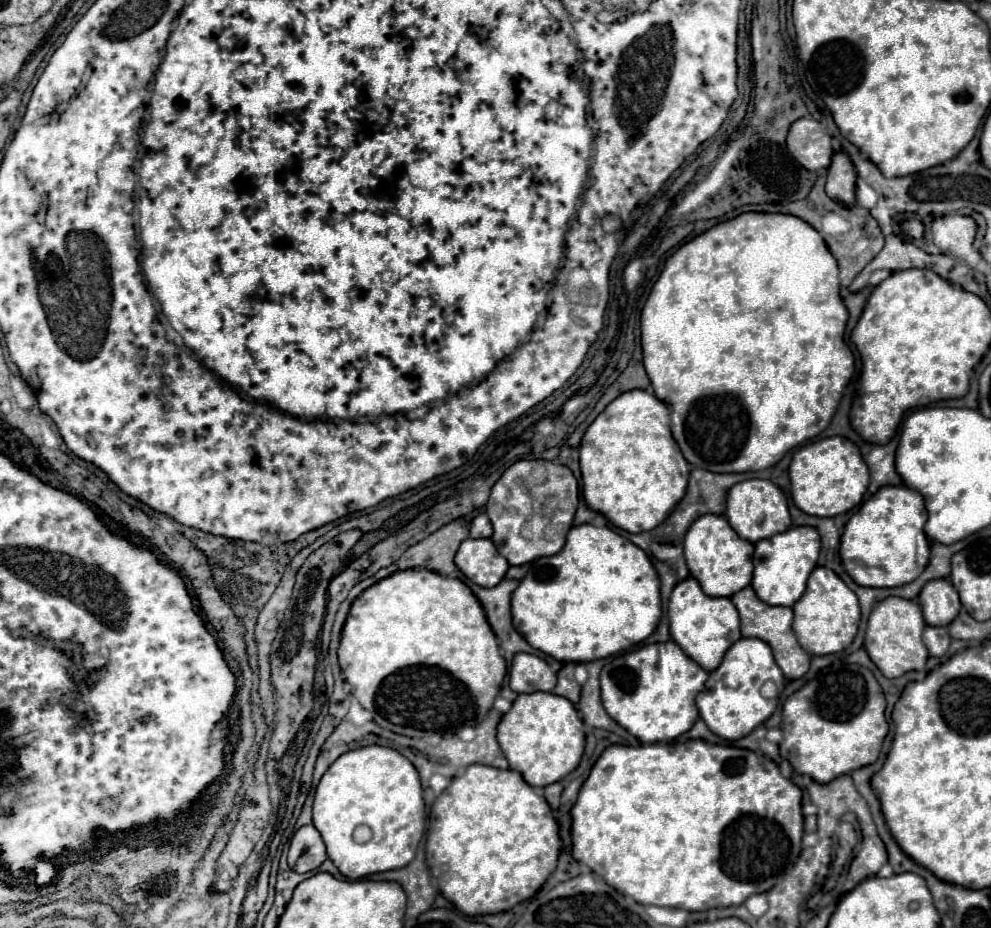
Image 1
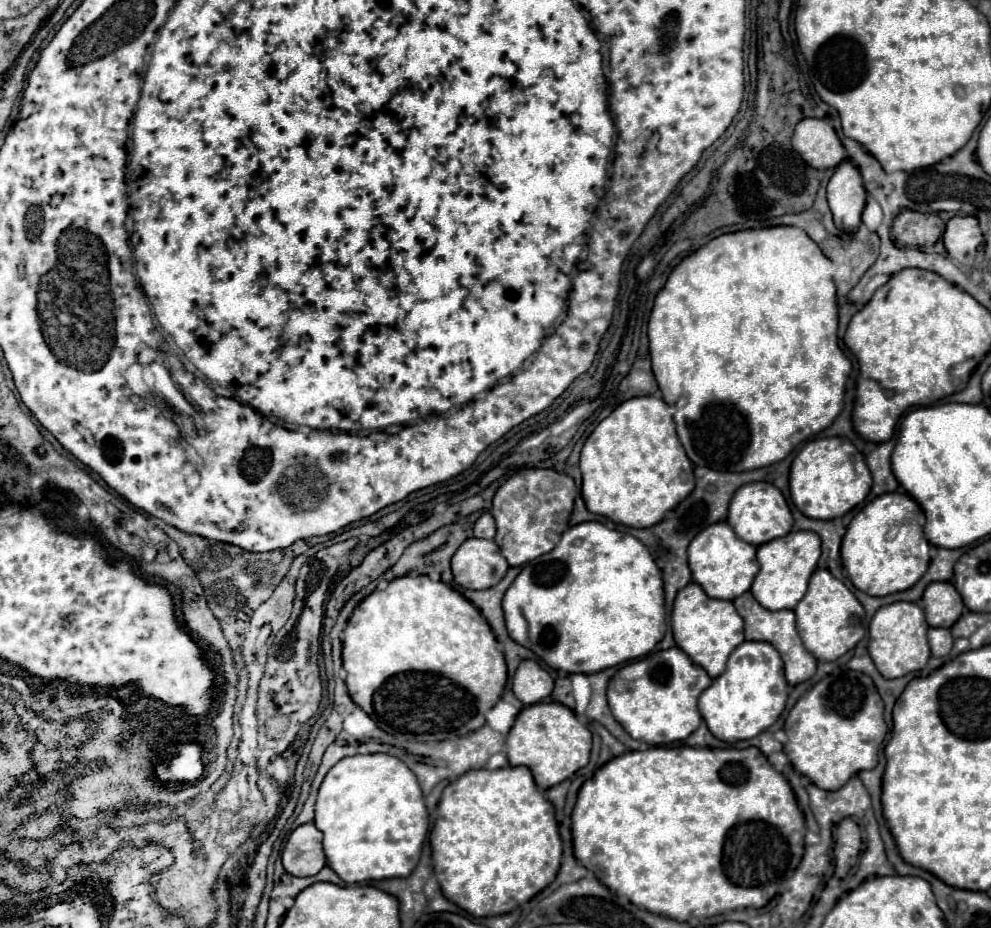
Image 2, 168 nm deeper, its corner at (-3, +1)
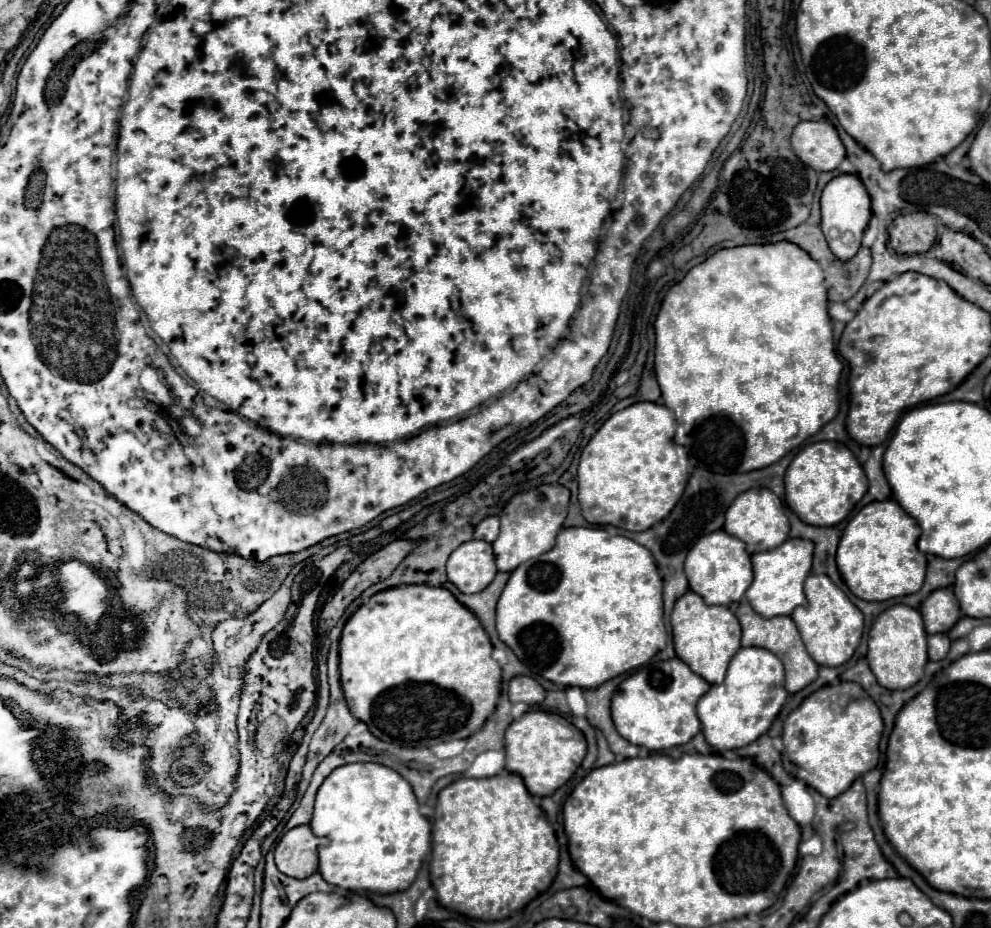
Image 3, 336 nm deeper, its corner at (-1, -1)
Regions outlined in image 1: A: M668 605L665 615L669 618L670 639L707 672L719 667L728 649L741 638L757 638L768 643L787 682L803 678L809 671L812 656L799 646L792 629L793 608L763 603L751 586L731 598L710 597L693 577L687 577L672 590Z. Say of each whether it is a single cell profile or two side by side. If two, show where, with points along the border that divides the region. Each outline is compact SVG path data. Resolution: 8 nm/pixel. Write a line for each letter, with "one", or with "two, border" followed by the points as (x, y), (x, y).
A: two, border (730, 598), (738, 613), (738, 628), (742, 637)

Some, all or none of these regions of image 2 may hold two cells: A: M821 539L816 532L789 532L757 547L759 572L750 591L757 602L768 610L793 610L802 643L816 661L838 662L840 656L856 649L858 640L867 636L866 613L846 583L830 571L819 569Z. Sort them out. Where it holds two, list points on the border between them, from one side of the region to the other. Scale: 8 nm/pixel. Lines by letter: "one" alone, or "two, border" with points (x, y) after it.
A: two, border (818, 568), (811, 574), (804, 595), (793, 609)

